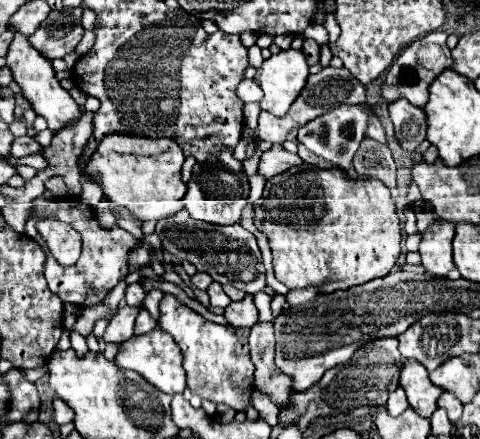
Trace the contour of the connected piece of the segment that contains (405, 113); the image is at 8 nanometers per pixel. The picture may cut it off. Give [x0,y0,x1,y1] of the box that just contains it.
[389,98,427,150]

